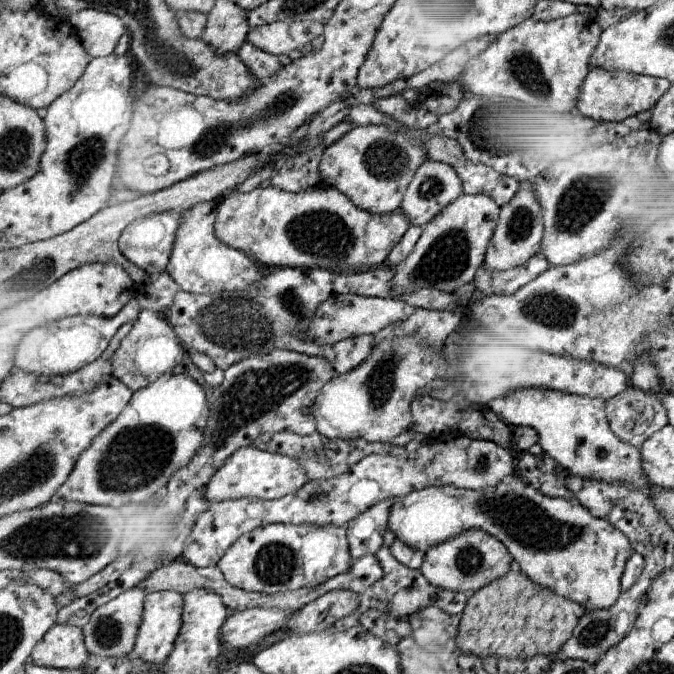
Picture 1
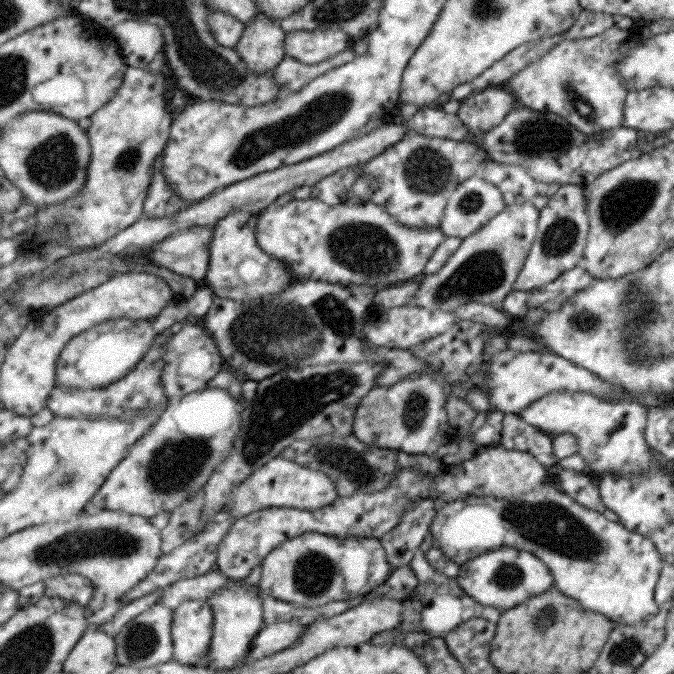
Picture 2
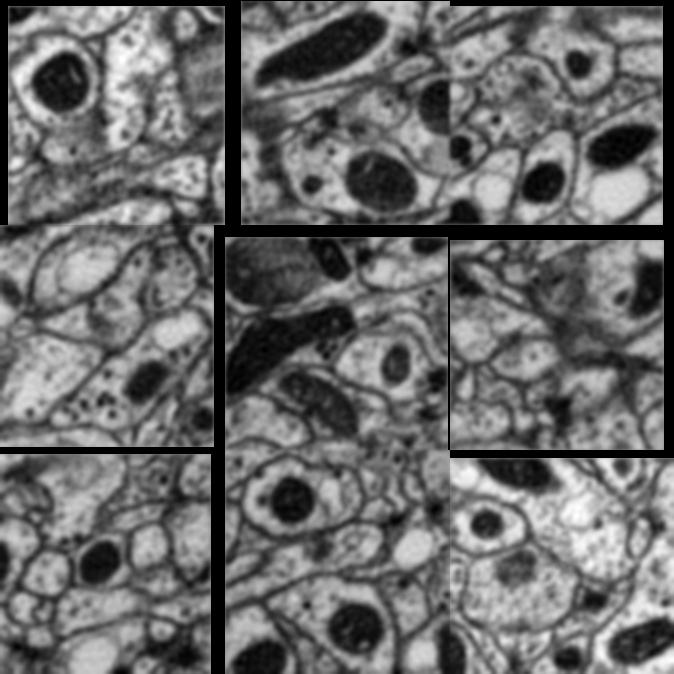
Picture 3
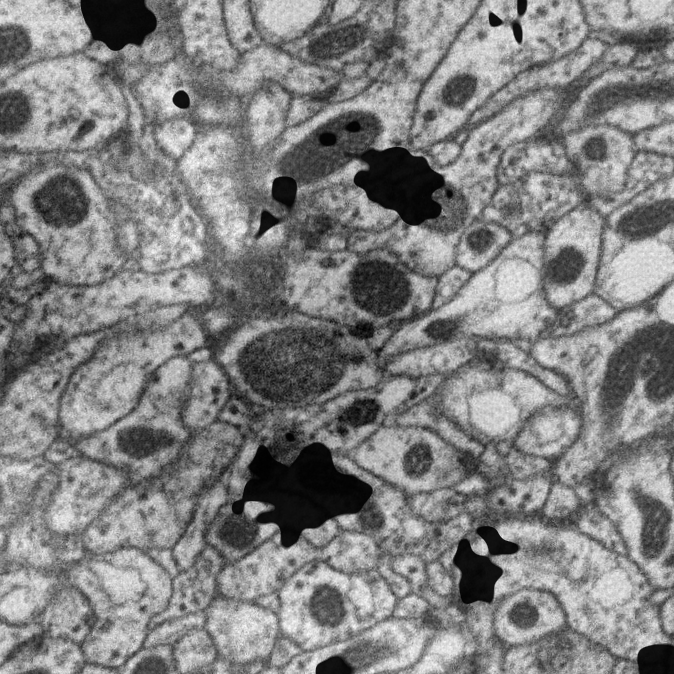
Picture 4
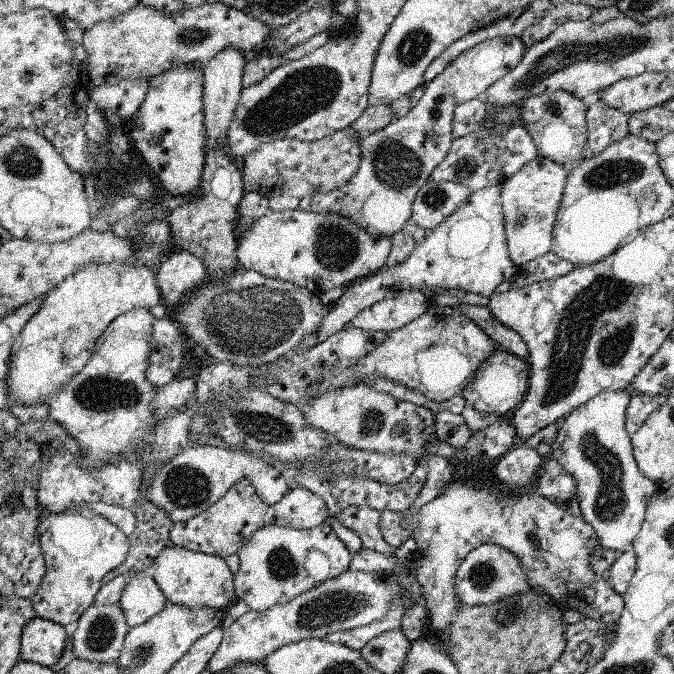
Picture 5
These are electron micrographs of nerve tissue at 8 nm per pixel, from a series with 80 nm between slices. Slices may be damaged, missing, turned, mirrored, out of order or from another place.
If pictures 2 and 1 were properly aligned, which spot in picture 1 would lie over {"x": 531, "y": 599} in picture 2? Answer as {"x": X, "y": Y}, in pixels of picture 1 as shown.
{"x": 495, "y": 587}

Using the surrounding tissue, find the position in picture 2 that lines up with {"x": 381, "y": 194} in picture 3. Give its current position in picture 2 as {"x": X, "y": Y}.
{"x": 371, "y": 263}

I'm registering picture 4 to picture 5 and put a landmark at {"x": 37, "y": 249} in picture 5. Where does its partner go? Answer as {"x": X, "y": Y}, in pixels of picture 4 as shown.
{"x": 82, "y": 293}

